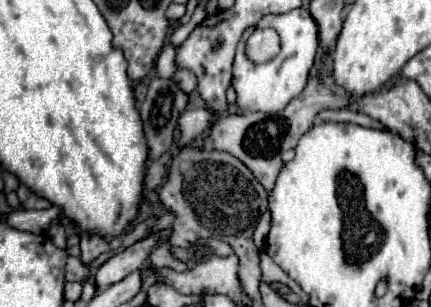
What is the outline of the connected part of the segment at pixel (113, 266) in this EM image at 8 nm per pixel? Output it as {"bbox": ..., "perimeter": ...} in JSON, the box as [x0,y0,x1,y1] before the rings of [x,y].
{"bbox":[94,230,170,290],"perimeter":[[[162,230],[158,232],[156,236],[150,236],[150,238],[144,238],[136,244],[132,244],[130,248],[126,248],[124,252],[118,252],[114,254],[108,262],[104,262],[96,274],[94,274],[94,284],[98,290],[102,290],[104,286],[110,286],[110,284],[116,284],[120,282],[122,278],[126,278],[130,272],[138,270],[144,260],[150,256],[152,248],[156,244],[160,244],[160,236],[162,234],[170,234],[170,230]]]}

